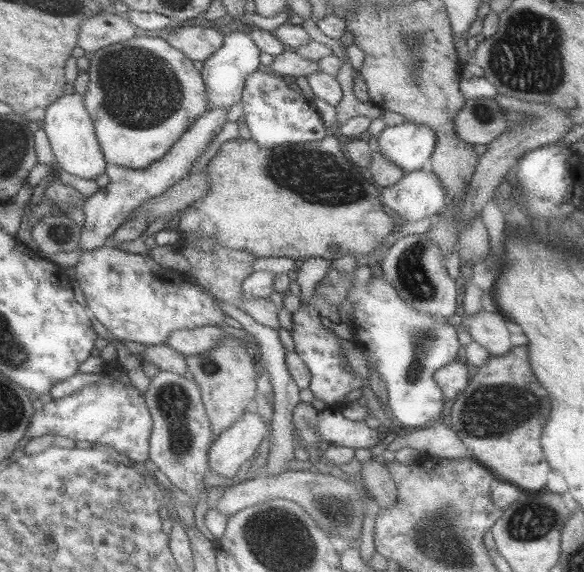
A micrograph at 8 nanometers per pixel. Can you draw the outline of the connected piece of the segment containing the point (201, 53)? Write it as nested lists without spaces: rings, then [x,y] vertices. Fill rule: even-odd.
[[[216,26],[177,27],[168,32],[167,39],[190,58],[206,62],[224,46],[227,32]]]

